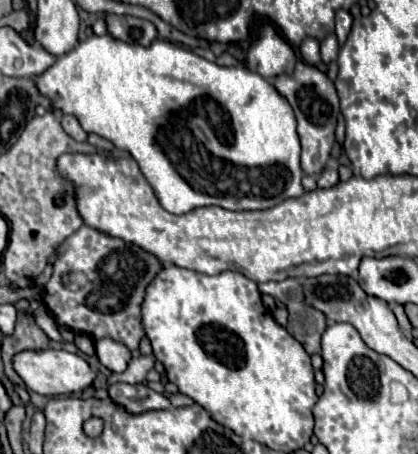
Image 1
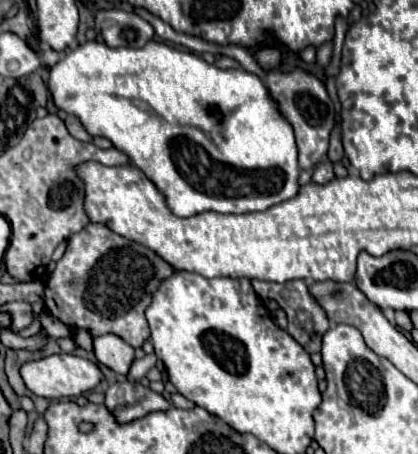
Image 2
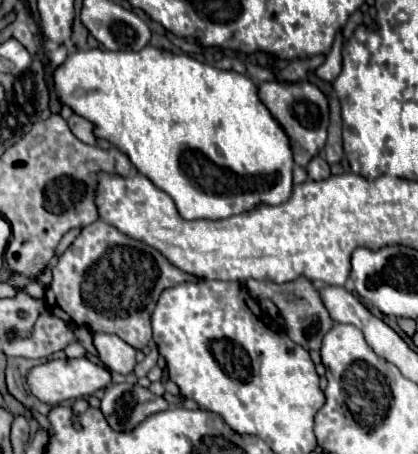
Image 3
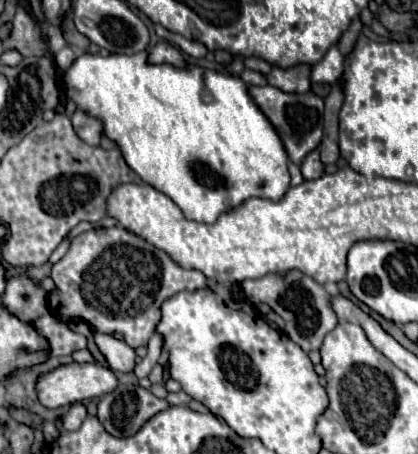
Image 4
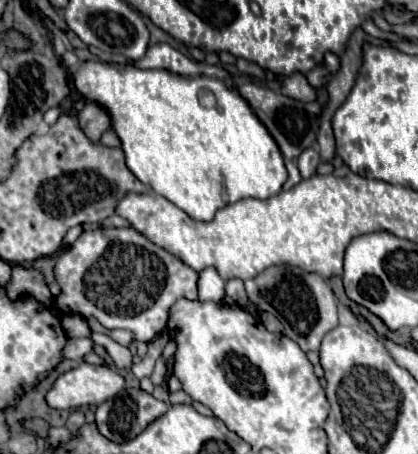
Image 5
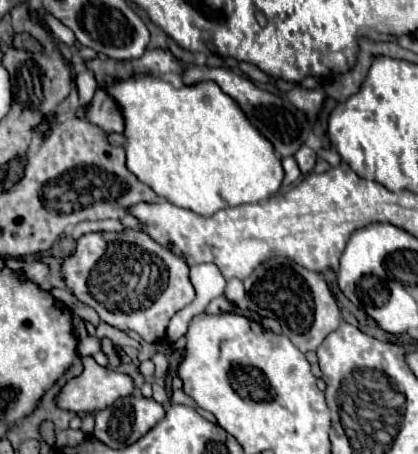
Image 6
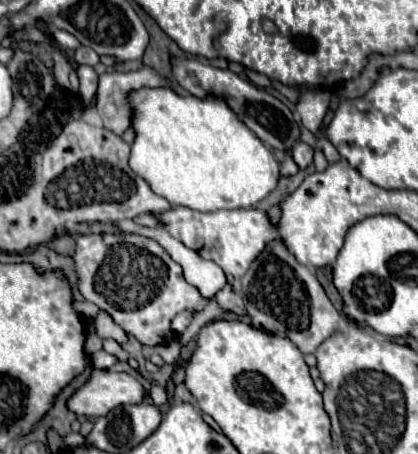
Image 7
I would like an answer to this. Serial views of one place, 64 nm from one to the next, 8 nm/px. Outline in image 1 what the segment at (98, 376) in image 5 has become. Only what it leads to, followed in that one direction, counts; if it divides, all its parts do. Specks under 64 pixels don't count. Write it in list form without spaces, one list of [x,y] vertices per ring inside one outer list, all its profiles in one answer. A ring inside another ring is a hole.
[[[22,350],[12,358],[16,374],[24,380],[24,384],[44,396],[66,396],[66,394],[80,394],[94,382],[94,372],[84,358],[78,354],[70,354],[66,350]]]

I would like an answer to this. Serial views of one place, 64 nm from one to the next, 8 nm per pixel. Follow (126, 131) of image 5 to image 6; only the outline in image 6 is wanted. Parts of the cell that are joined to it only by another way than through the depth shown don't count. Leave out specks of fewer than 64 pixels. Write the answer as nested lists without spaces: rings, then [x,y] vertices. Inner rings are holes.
[[[140,74],[128,80],[102,78],[98,80],[98,88],[120,106],[120,114],[124,118],[122,136],[126,138],[128,170],[174,206],[192,210],[198,216],[212,216],[216,210],[246,202],[262,202],[278,192],[284,180],[280,158],[276,156],[272,144],[268,144],[268,140],[252,128],[252,122],[244,116],[244,112],[240,112],[240,104],[224,94],[216,82],[196,82],[174,88],[158,76]]]

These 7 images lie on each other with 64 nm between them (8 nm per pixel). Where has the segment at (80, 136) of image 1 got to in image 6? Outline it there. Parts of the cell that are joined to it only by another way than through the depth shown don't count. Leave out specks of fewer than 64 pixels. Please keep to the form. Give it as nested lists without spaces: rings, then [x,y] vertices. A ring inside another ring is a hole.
[[[96,90],[92,102],[86,110],[86,118],[88,118],[88,122],[96,124],[104,132],[122,132],[124,130],[124,120],[122,120],[120,108],[102,90]]]

